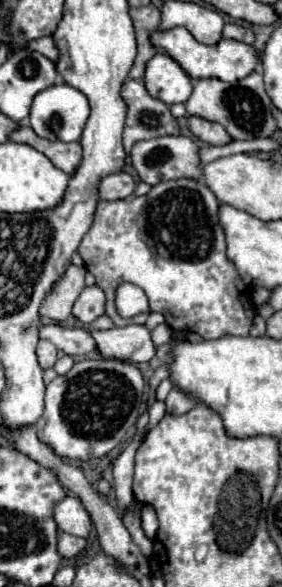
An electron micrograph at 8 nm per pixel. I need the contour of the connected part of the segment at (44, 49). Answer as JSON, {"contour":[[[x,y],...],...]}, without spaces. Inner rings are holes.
{"contour":[[[48,36],[48,38],[38,38],[38,40],[32,40],[30,44],[28,44],[32,50],[38,50],[38,52],[42,52],[46,58],[50,58],[52,62],[58,62],[58,56],[60,56],[60,50],[58,50],[58,46],[54,44],[54,40]]]}

